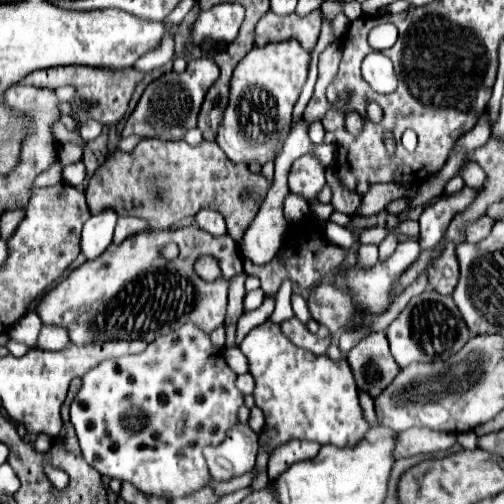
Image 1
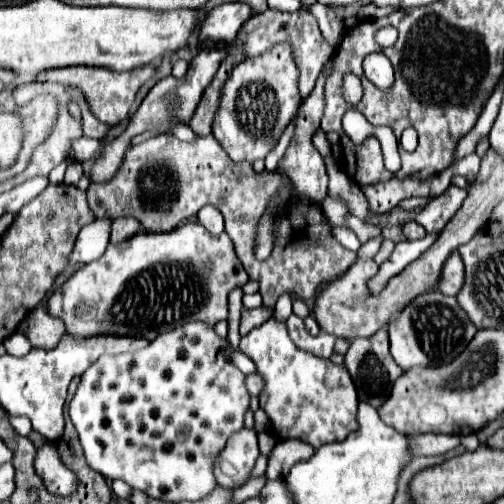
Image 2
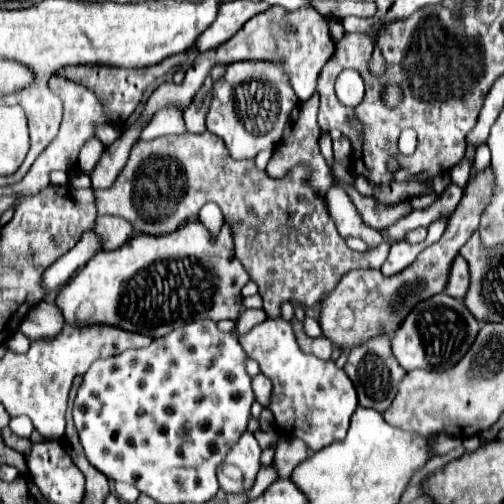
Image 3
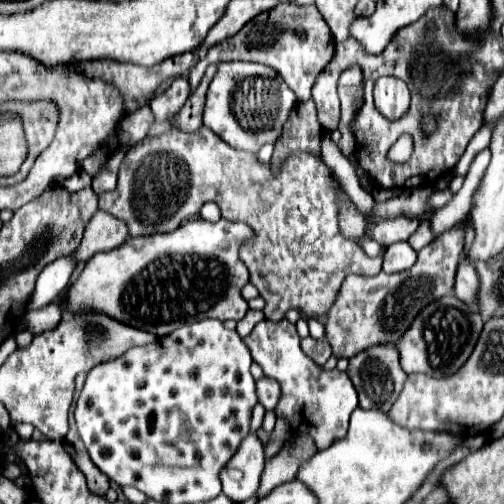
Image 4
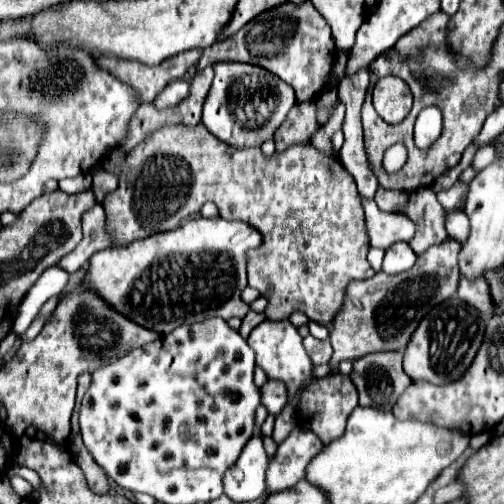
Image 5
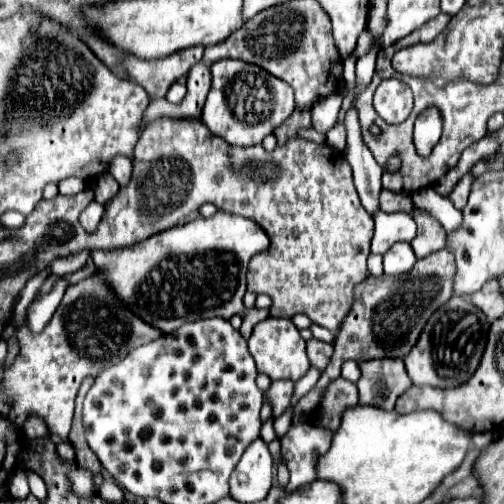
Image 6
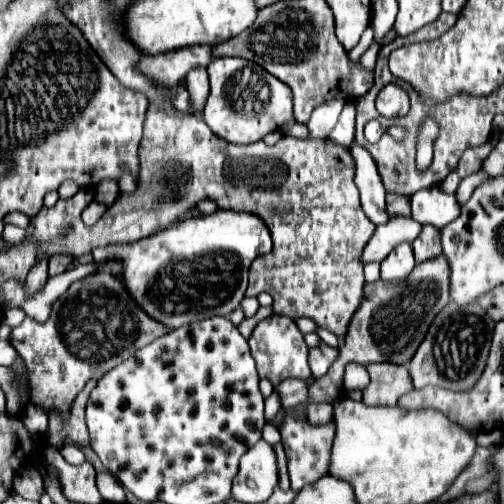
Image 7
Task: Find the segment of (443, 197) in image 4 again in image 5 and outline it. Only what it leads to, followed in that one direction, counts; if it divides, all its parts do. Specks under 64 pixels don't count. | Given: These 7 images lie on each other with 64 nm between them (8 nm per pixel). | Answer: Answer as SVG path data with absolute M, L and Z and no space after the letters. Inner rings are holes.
M454 184L450 190L440 192L440 194L438 194L438 200L440 200L440 204L442 204L446 210L450 210L450 208L454 208L456 204L460 204L460 200L462 200L462 196L464 196L466 190L468 190L468 184Z

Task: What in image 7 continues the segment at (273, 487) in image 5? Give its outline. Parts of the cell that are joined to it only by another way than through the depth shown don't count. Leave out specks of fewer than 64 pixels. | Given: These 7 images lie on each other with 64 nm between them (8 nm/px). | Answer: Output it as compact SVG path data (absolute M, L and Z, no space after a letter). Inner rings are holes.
M288 412L288 414L284 414L280 434L282 434L284 452L286 452L286 458L288 458L288 472L290 472L290 482L292 482L294 492L300 492L306 484L314 484L316 480L320 480L322 476L328 474L330 448L332 448L332 440L334 440L334 434L336 434L334 422L312 426L306 420L306 416L294 418L292 412Z

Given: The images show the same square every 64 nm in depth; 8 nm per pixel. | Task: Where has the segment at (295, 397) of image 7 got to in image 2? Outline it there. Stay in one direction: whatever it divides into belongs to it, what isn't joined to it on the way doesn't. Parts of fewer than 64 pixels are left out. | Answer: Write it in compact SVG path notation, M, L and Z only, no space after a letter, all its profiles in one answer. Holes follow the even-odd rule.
M248 374L244 382L246 382L246 388L248 388L248 392L250 392L252 396L258 396L258 394L262 392L262 388L264 388L264 382L260 380L258 374Z

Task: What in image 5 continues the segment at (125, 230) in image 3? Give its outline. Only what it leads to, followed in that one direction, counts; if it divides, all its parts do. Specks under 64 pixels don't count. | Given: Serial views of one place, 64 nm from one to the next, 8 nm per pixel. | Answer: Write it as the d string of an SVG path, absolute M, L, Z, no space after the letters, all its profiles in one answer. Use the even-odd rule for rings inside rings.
M96 204L90 212L84 214L82 218L82 228L84 228L84 240L78 244L76 250L80 250L84 256L92 256L98 250L112 247L112 241L105 232L105 211L100 204Z

